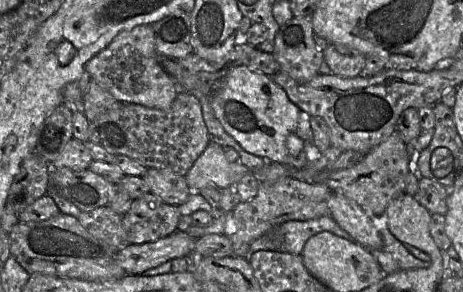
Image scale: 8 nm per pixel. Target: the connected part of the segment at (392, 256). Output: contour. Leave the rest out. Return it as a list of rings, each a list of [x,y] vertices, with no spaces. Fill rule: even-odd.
[[[387,226],[380,229],[379,232],[382,237],[383,246],[381,249],[370,251],[385,275],[400,270],[426,268],[429,266],[429,262],[419,260],[415,258],[412,254],[410,254],[404,247],[404,244],[389,231]]]

